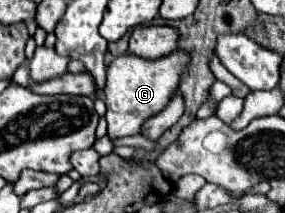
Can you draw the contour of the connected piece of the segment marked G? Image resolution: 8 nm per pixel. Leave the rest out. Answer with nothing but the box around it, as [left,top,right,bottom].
[104,51,182,139]

